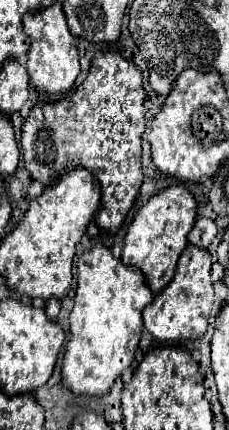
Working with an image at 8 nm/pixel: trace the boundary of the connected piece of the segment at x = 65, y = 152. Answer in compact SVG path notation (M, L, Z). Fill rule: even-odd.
M103 52L93 56L85 82L73 94L49 104L37 102L23 122L23 162L31 176L43 184L51 184L59 178L61 172L65 172L71 166L85 166L87 170L91 170L91 174L95 174L95 178L101 184L101 206L95 216L95 222L99 228L111 234L115 234L121 228L143 182L141 134L145 130L145 96L147 94L143 90L143 72L133 64L133 60L123 58L119 52ZM49 166L53 166L55 172L43 174L41 170Z

